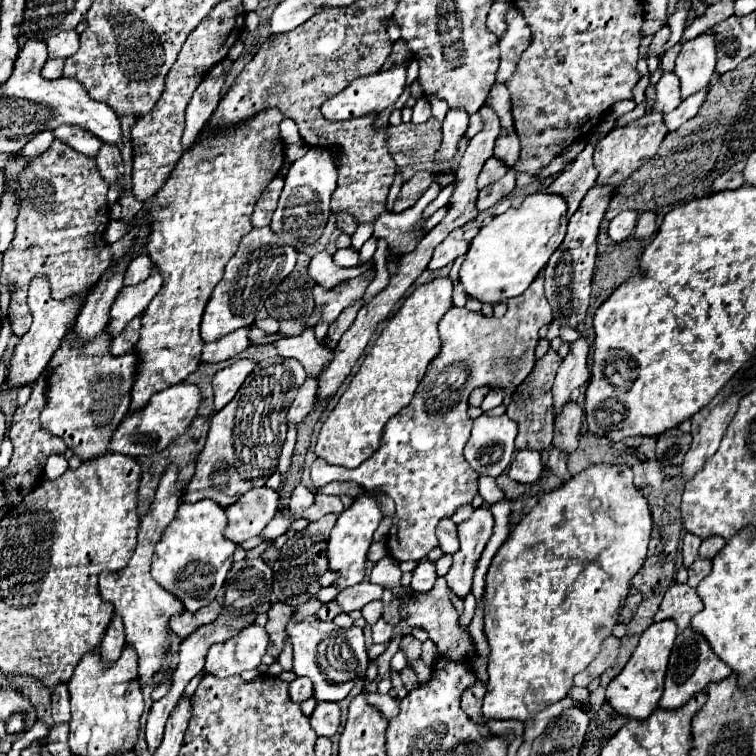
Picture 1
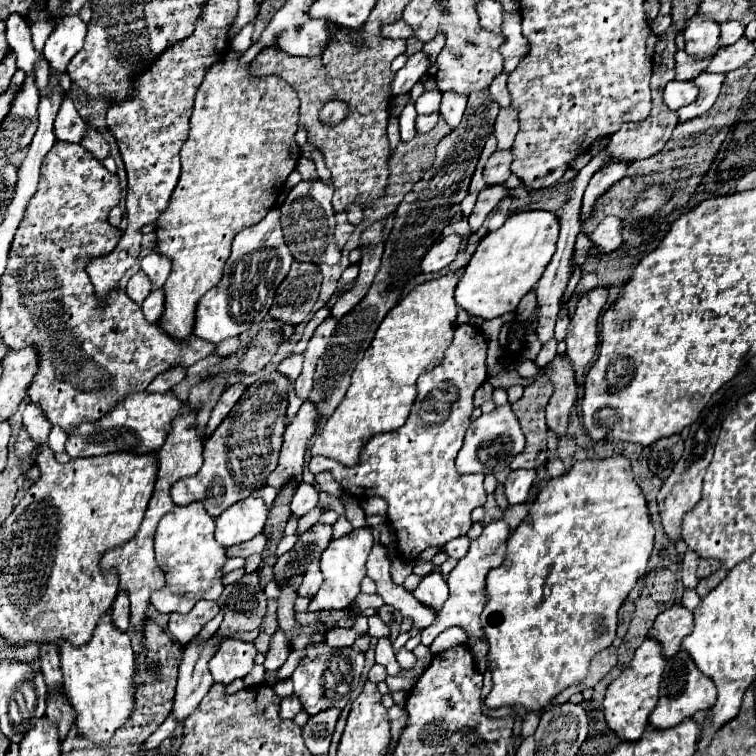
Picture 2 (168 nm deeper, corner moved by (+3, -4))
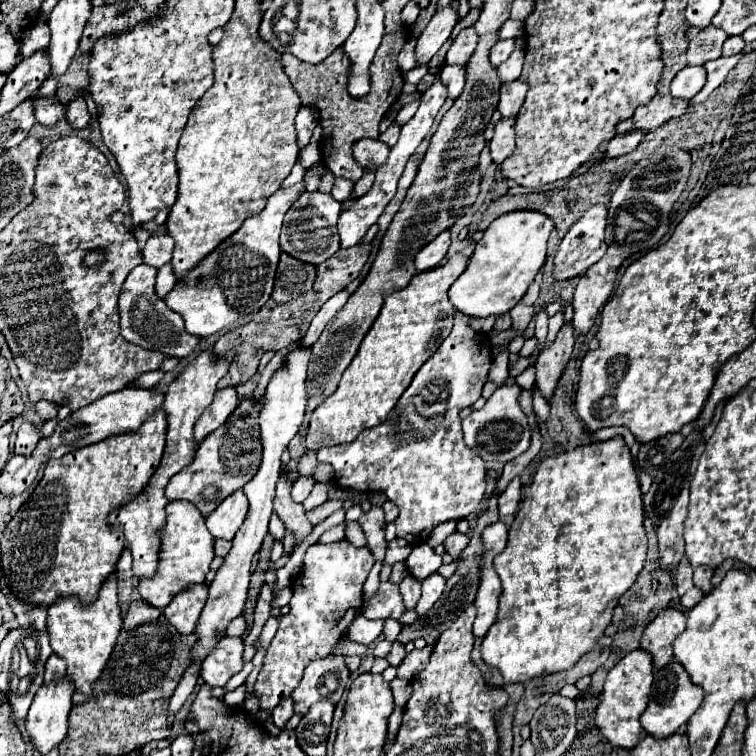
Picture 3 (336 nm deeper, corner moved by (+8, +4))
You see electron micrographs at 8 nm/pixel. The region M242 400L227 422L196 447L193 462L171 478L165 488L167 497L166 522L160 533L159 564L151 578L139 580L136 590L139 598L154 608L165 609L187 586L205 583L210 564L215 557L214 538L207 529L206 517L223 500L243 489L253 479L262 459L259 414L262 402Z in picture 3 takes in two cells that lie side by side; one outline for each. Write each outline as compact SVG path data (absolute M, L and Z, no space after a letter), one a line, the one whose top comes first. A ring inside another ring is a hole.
M251 398L242 400L227 422L200 442L199 447L196 447L193 462L175 473L168 482L165 488L168 502L191 502L204 517L208 517L230 494L243 489L243 486L253 479L262 459L259 424L262 402L253 404L251 401Z
M186 501L168 502L166 522L160 533L159 564L151 578L139 580L136 590L139 598L154 608L165 609L187 586L205 583L210 564L215 557L214 538L207 529L204 517L195 505Z

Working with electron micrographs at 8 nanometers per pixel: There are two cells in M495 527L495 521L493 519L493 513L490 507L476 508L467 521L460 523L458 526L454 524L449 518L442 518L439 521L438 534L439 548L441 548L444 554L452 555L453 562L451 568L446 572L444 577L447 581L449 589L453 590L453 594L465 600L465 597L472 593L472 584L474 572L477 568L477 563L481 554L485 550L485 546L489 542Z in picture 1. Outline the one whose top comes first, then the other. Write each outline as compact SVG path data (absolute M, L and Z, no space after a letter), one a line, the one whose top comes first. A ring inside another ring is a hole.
M490 507L476 508L467 521L458 525L460 548L452 555L452 566L444 578L453 594L463 601L472 593L474 572L494 527Z
M442 518L436 529L439 540L439 548L444 554L453 555L459 551L460 542L458 538L458 526L449 518Z

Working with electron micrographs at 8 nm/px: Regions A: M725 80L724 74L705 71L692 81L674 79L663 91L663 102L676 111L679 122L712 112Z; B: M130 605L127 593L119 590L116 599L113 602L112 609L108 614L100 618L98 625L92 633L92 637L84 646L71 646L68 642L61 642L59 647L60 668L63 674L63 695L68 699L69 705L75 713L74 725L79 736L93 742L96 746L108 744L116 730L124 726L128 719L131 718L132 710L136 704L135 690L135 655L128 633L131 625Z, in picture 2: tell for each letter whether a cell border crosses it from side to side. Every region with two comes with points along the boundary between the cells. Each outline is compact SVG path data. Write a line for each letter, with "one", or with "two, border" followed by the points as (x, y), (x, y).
A: two, border (690, 81), (697, 88), (697, 95), (692, 101), (683, 105), (677, 111)
B: two, border (109, 612), (111, 622), (125, 632)

